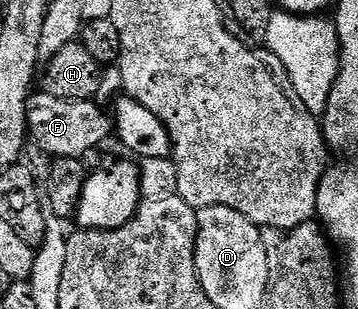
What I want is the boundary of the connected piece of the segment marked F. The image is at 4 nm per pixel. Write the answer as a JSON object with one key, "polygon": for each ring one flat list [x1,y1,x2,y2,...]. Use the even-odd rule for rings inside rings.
{"polygon":[[37,91,28,98,28,136,48,158,68,156,83,158,114,132,114,120,99,108,96,100,54,98,48,92]]}

